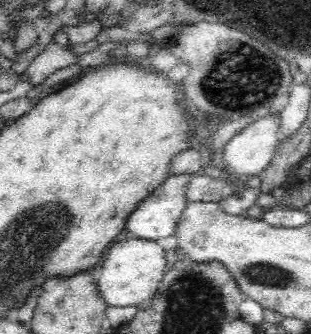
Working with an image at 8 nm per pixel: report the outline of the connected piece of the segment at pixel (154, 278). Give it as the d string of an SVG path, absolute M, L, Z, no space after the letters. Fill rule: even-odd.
M127 239L114 244L102 262L102 274L97 280L98 290L107 306L134 306L151 299L166 270L165 250L156 241Z

